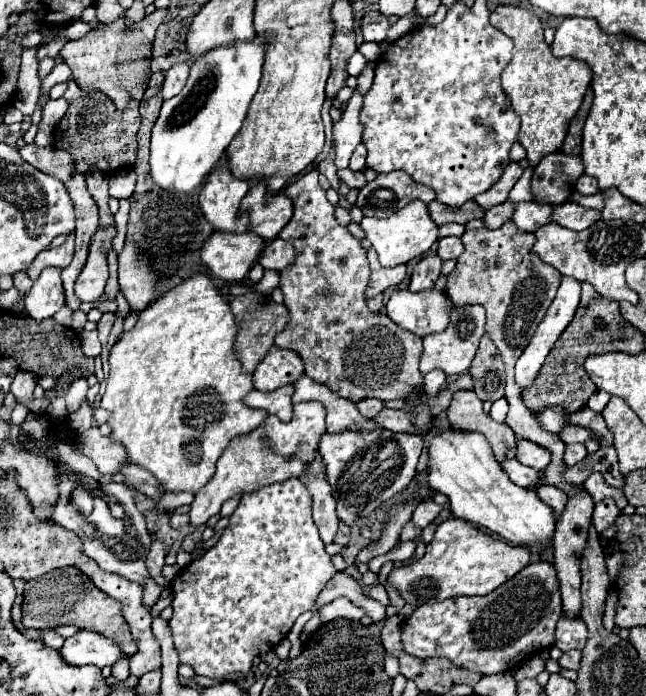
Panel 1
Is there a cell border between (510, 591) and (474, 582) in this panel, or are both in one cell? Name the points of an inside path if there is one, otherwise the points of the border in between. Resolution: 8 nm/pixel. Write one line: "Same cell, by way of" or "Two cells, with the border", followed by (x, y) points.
Two cells, with the border (417, 608), (420, 605), (441, 603), (445, 600), (461, 596), (486, 596), (531, 563)

